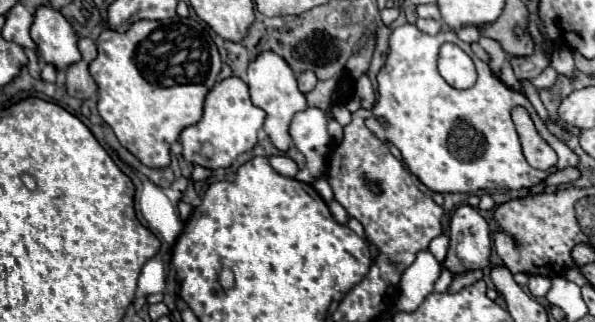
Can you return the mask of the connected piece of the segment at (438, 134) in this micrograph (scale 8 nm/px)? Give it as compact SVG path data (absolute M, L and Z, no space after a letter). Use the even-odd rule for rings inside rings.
M403 24L395 28L389 38L387 60L377 74L377 102L371 112L383 114L387 126L381 126L375 116L367 118L365 126L381 142L391 142L397 146L411 174L415 174L433 192L471 194L483 188L521 190L543 182L547 176L563 168L579 164L579 156L547 130L547 124L535 112L527 96L503 84L493 74L489 64L481 62L473 54L471 46L459 40L453 30L431 36L421 32L415 24ZM445 42L457 44L473 58L479 78L469 90L457 90L449 86L437 72L437 54ZM519 104L529 110L539 134L559 156L559 162L547 172L535 170L523 156L521 142L511 120L511 108Z

